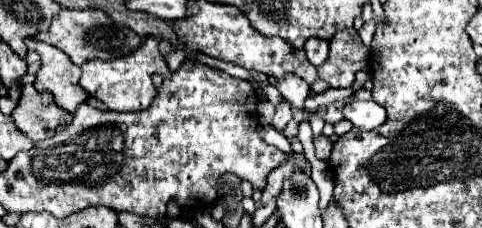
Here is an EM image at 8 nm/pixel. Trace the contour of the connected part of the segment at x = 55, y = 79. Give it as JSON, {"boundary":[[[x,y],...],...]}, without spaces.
{"boundary":[[[26,39],[26,47],[28,51],[36,51],[42,63],[36,73],[34,87],[38,91],[50,91],[62,109],[74,113],[76,105],[84,103],[88,97],[88,93],[84,93],[84,89],[78,85],[80,67],[76,67],[64,51],[48,43]]]}

